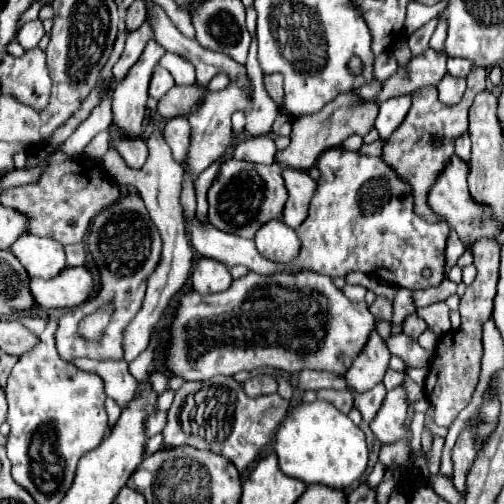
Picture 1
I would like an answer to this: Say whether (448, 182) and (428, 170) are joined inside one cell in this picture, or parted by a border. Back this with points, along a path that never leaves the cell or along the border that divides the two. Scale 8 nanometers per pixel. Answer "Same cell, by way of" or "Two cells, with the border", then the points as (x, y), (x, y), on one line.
Two cells, with the border (428, 202), (428, 194), (436, 183), (437, 177), (440, 177), (440, 174), (445, 172), (449, 161), (452, 161), (455, 155)

